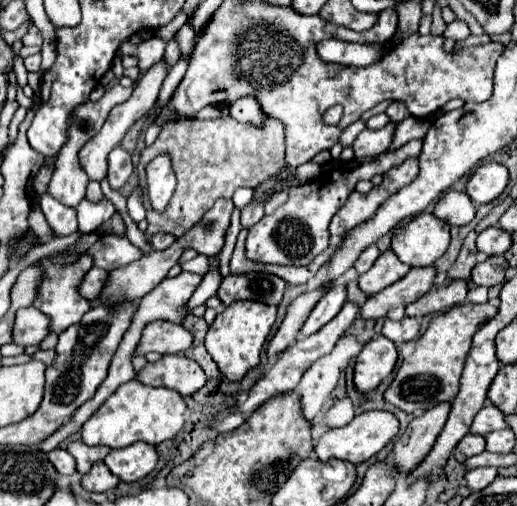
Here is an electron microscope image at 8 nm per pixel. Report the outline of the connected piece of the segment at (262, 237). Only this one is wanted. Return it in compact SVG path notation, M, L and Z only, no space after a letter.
M410 140L396 152L384 152L374 162L358 168L334 168L322 172L316 180L292 186L286 204L282 204L274 214L264 216L258 224L248 230L246 238L246 258L264 264L284 264L284 266L308 266L318 254L322 254L330 244L330 220L346 204L348 196L356 190L358 180L372 180L376 174L384 174L392 166L402 164L410 156L418 156L422 140Z

